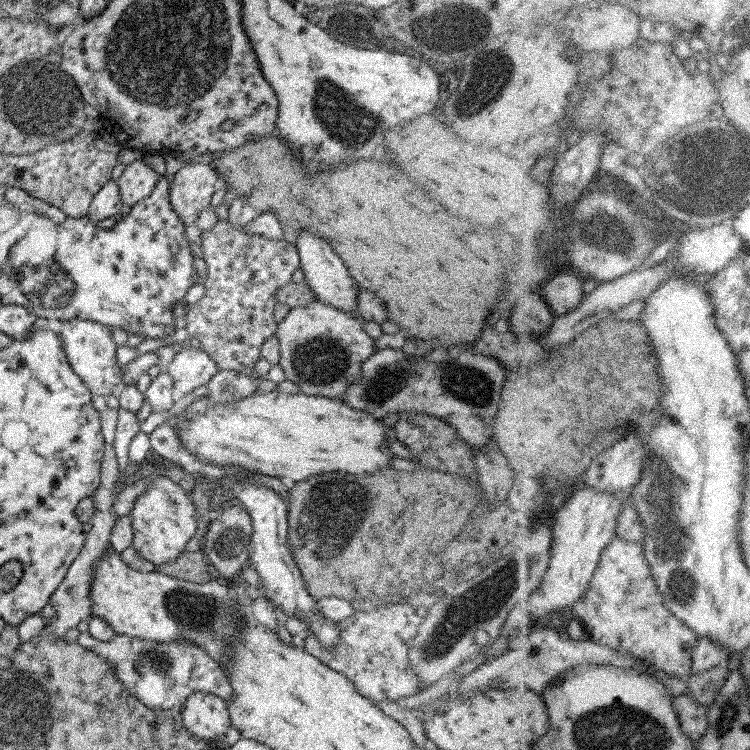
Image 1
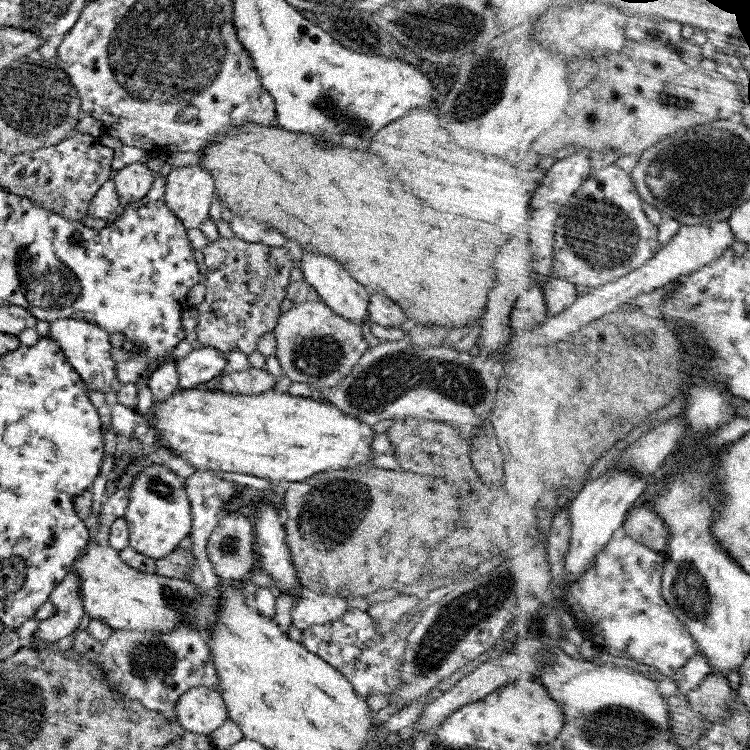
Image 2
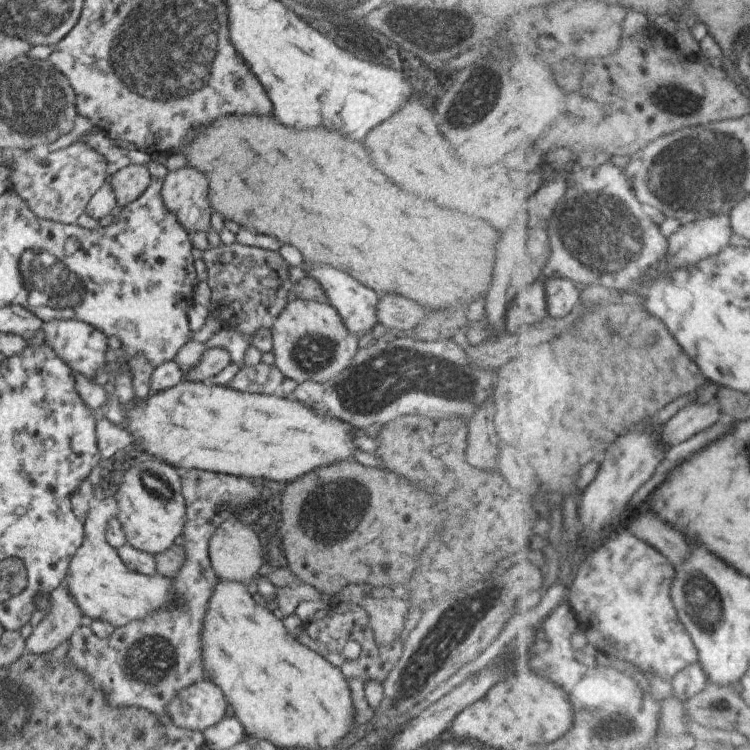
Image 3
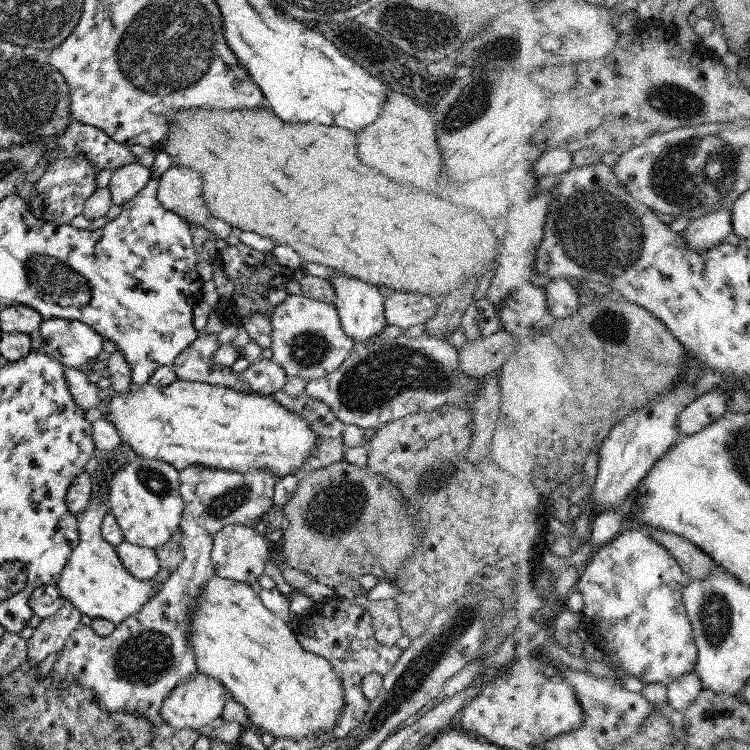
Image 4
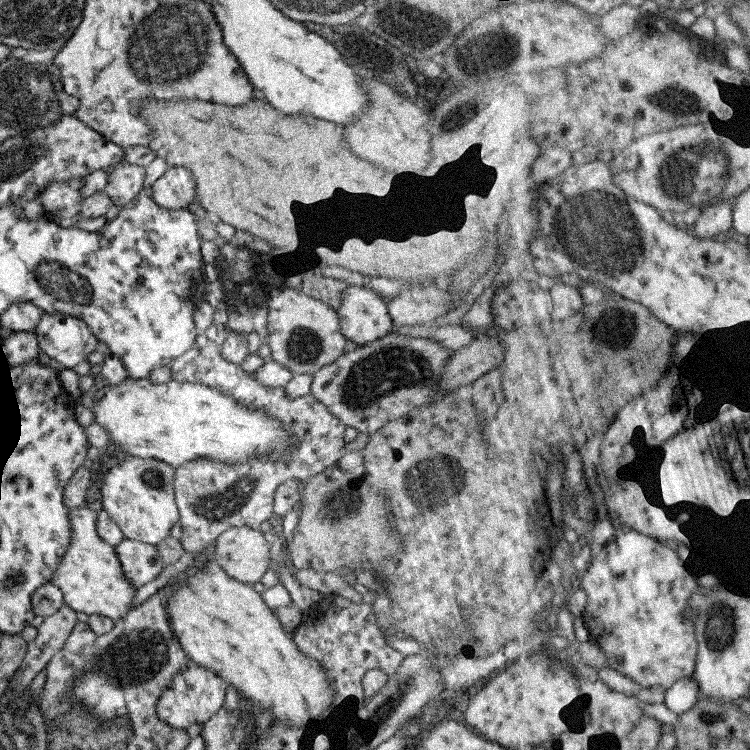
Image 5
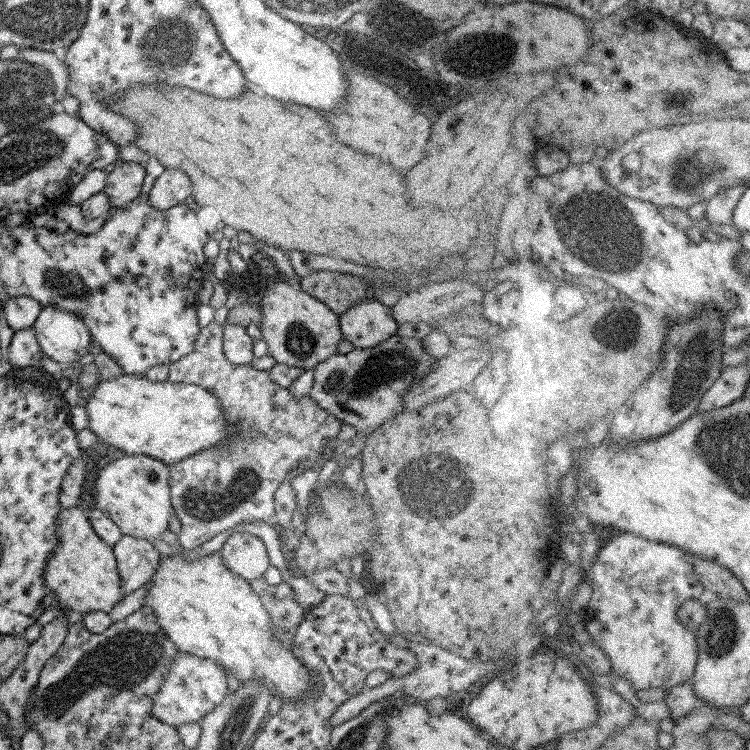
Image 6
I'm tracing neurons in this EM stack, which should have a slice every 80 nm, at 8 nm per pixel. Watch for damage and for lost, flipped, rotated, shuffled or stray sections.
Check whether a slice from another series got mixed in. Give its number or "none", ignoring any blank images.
none

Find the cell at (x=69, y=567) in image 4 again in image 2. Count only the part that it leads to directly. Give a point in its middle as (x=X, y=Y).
(x=110, y=590)

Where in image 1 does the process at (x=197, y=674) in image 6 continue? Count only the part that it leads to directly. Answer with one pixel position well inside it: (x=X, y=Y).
(x=203, y=715)

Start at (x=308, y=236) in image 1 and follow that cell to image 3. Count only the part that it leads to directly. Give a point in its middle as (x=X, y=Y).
(x=356, y=305)

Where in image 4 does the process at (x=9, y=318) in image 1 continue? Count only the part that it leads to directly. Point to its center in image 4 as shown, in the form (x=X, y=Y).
(x=15, y=319)

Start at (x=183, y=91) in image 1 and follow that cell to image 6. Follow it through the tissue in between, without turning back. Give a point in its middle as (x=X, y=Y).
(x=152, y=35)

